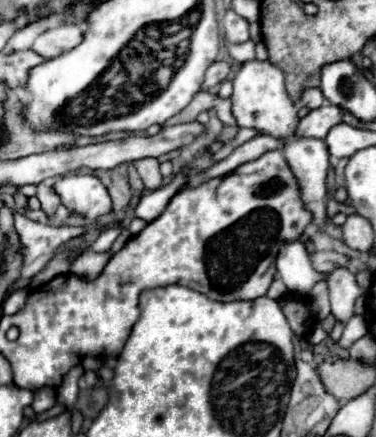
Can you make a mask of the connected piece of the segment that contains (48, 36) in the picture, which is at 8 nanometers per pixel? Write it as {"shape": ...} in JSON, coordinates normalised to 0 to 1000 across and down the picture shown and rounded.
{"shape":[[[162,55],[104,78],[82,114],[114,133],[141,133],[157,128],[162,119],[199,110],[215,96],[215,87],[221,87],[221,64],[199,55]]]}

